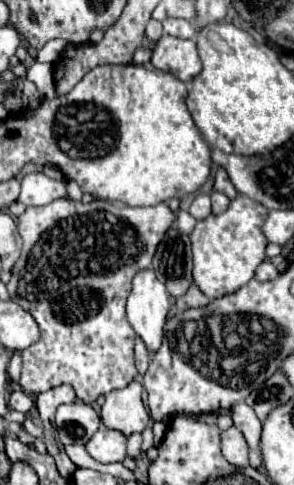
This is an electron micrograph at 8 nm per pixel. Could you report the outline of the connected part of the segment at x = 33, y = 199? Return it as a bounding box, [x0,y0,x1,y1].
[18,172,68,206]

